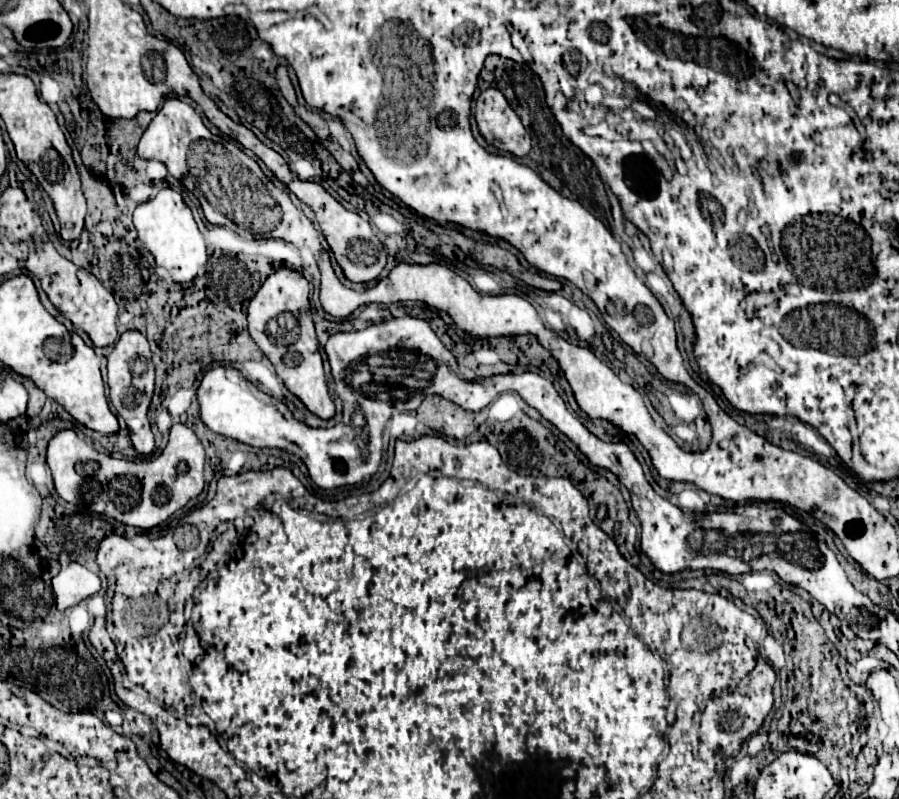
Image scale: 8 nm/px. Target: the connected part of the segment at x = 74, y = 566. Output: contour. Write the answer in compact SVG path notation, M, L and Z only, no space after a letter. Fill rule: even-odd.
M70 562L52 578L52 590L58 610L76 606L100 590L100 578L78 562Z

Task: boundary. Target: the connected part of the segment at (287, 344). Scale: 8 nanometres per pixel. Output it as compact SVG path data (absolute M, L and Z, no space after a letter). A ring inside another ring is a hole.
M284 268L270 274L248 304L248 330L252 340L274 364L276 374L284 380L286 388L296 394L312 414L330 420L336 413L335 404L328 394L322 370L322 356L318 352L308 292L308 280L296 270Z

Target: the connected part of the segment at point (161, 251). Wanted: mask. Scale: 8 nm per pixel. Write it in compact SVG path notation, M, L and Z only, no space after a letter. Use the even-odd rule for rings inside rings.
M162 188L154 200L142 202L134 210L134 226L146 250L154 256L158 266L164 266L174 282L188 282L198 276L206 264L206 244L200 234L190 208L182 196L172 188Z

